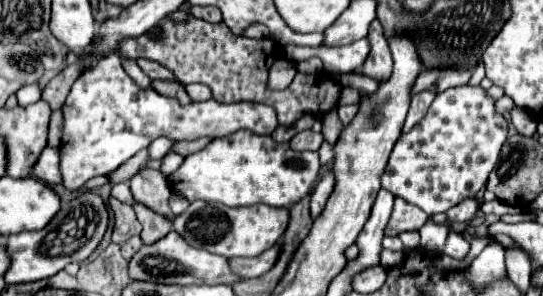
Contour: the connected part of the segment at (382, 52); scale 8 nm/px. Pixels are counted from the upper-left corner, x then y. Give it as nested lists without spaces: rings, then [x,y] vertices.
[[[377,19],[371,23],[367,39],[371,43],[371,53],[369,53],[365,65],[361,67],[359,73],[373,77],[375,81],[383,81],[385,77],[389,77],[389,73],[393,69],[393,59],[391,59],[391,53],[389,53],[387,39],[383,35],[383,27]]]

